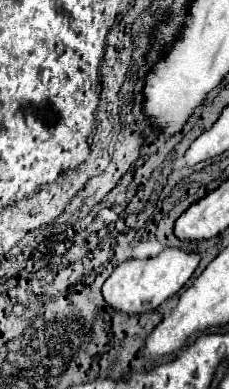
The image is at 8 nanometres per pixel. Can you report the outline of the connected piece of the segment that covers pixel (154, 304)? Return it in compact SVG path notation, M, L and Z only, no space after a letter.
M164 248L158 256L146 260L126 260L114 268L102 286L104 300L126 314L144 314L156 310L166 298L174 296L192 276L200 262L200 254L184 252L178 248Z

